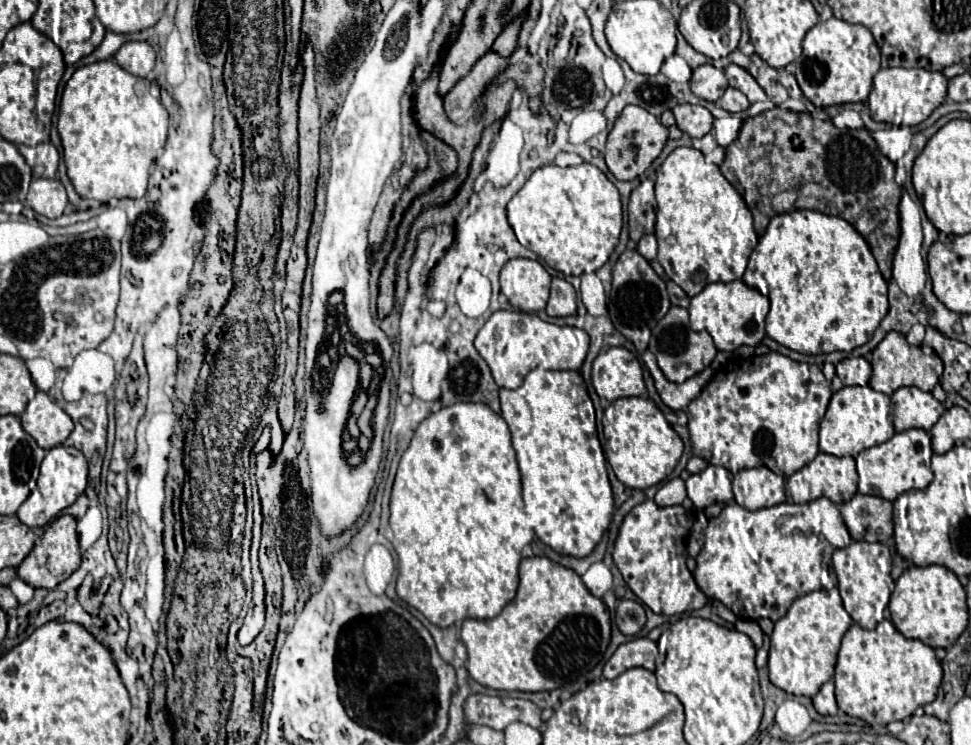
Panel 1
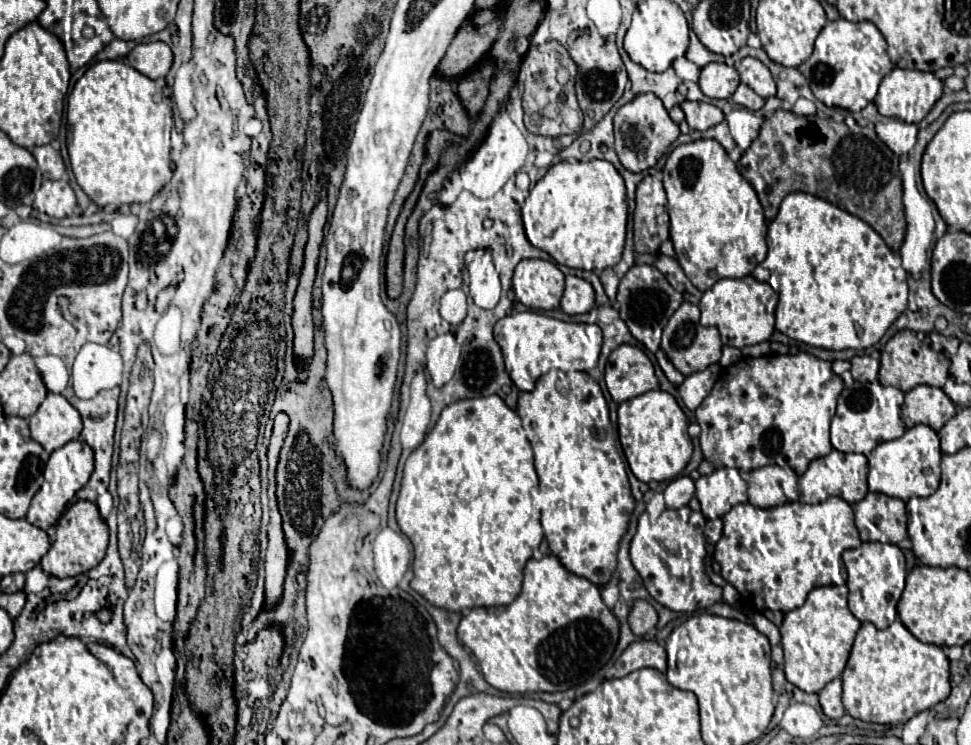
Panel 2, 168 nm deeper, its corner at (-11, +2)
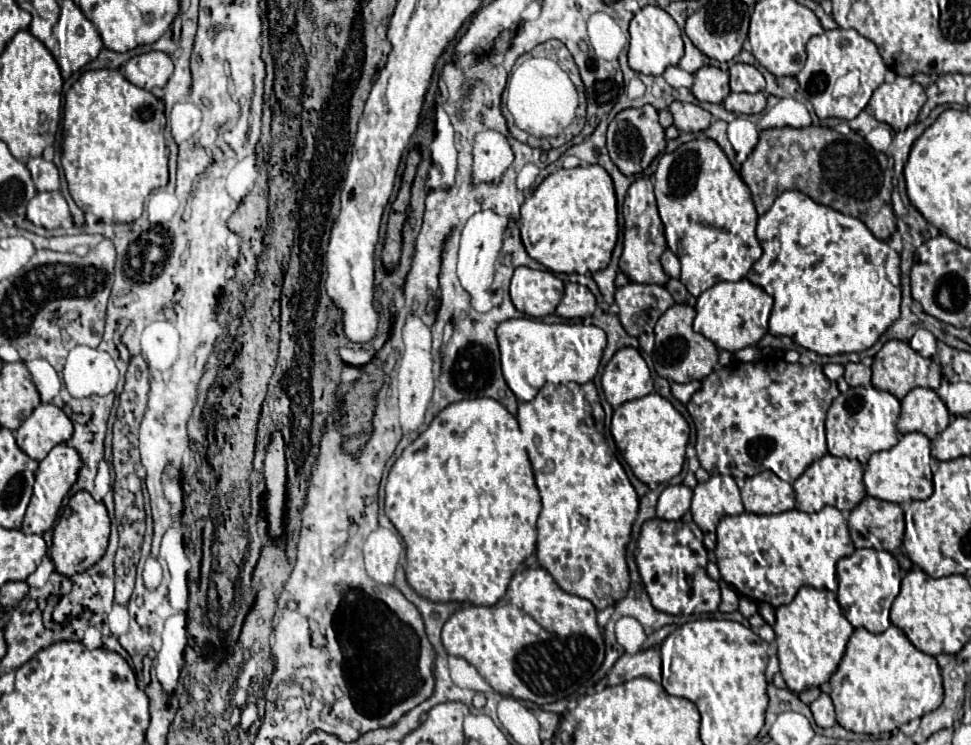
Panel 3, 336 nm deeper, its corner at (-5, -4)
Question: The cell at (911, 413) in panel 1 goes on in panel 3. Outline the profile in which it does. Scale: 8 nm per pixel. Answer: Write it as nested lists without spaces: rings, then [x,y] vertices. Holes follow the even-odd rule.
[[[914,388],[902,400],[902,412],[898,420],[898,430],[920,432],[934,440],[950,422],[946,404],[930,388]]]

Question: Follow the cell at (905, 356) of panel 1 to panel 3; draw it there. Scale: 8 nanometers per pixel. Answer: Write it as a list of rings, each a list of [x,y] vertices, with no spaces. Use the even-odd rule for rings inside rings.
[[[888,340],[880,348],[880,352],[874,356],[874,362],[872,362],[872,386],[894,394],[898,400],[902,400],[912,388],[918,388],[918,386],[936,390],[940,386],[940,364],[936,362],[936,358],[930,360],[930,358],[920,356],[904,340]]]

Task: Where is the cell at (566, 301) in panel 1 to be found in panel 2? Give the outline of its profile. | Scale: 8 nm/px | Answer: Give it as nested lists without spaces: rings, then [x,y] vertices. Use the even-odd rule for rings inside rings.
[[[566,276],[562,310],[566,314],[584,314],[590,312],[592,308],[594,308],[594,288],[578,276]]]

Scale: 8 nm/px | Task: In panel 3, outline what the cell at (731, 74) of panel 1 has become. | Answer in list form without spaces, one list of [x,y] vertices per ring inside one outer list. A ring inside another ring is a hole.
[[[732,64],[728,72],[732,92],[762,92],[766,88],[764,76],[750,64]]]

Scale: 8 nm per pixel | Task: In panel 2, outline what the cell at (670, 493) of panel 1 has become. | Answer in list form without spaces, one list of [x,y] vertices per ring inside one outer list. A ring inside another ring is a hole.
[[[690,476],[674,478],[664,490],[668,508],[682,508],[692,500],[692,496],[694,496],[694,482]]]

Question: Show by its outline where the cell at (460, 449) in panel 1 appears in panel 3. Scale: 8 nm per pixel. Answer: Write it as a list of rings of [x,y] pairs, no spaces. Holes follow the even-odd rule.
[[[476,398],[476,400],[460,400],[450,406],[446,406],[442,412],[434,416],[430,426],[418,434],[418,438],[400,454],[400,458],[394,462],[388,482],[386,482],[386,516],[394,524],[394,528],[402,534],[406,542],[406,580],[408,584],[428,600],[434,602],[468,602],[476,606],[494,606],[506,592],[506,586],[510,578],[514,576],[516,568],[532,554],[536,554],[536,542],[538,542],[538,518],[542,512],[542,496],[536,488],[536,476],[534,468],[530,466],[530,456],[526,454],[526,448],[522,444],[522,432],[518,428],[516,418],[494,398]]]

